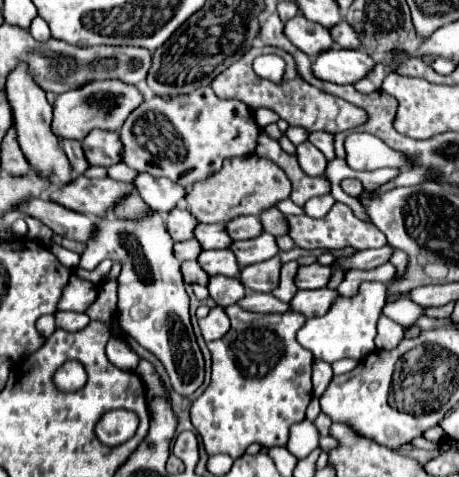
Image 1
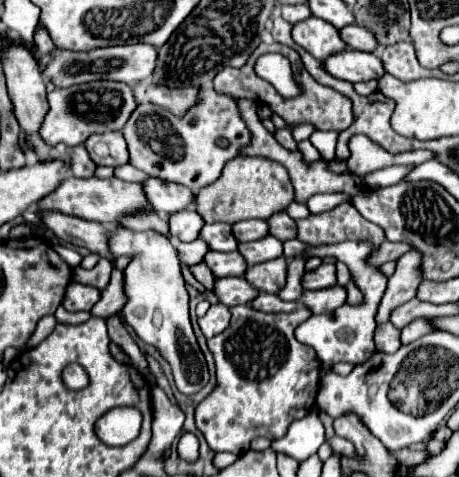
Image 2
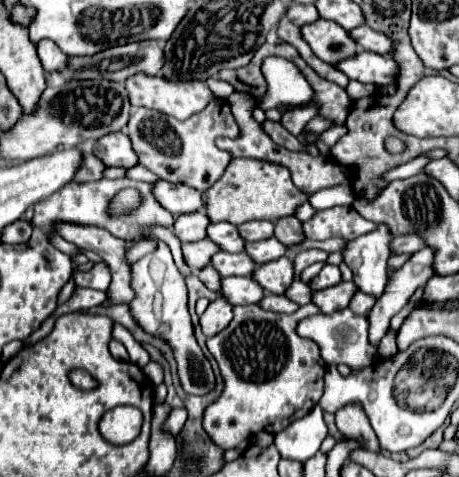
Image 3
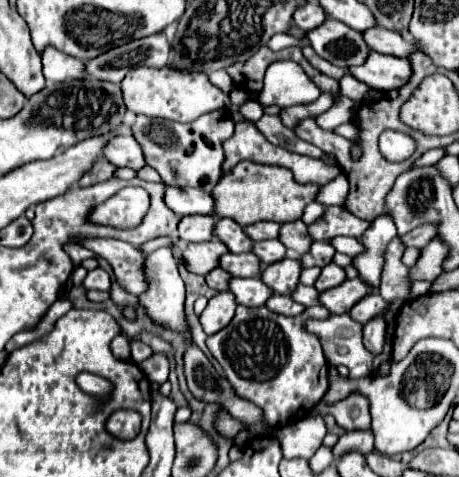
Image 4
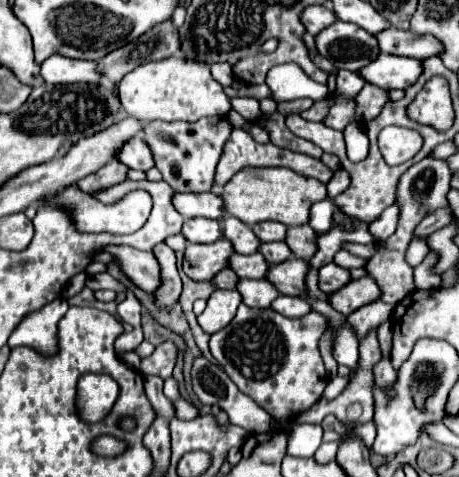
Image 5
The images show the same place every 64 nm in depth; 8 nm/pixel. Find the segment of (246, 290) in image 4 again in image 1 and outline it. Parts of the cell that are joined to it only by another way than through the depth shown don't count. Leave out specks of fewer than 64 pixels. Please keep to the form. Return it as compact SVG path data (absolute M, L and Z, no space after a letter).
M212 276L208 290L218 306L236 304L246 296L246 286L240 282L240 278L228 278L228 276Z

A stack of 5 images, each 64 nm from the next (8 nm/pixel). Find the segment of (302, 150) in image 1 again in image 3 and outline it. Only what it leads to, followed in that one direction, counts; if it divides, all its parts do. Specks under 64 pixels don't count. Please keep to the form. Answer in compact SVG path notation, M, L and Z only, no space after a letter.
M308 104L304 107L298 107L290 112L286 112L282 115L281 124L291 134L296 136L300 142L308 144L302 135L302 131L306 124L317 115L318 105Z

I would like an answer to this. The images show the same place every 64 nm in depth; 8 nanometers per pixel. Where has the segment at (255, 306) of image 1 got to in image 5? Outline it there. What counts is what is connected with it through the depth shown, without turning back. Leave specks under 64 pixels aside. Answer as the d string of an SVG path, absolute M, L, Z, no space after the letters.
M278 296L272 308L288 318L302 318L312 310L312 306L304 298L294 298L294 296Z

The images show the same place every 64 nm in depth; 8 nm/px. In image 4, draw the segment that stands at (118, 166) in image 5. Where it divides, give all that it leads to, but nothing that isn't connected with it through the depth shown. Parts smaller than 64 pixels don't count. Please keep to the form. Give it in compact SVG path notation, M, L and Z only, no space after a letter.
M104 158L104 160L100 160L100 164L96 164L96 168L92 168L92 172L84 174L78 184L80 184L80 188L88 188L88 186L92 186L92 184L106 182L106 180L114 178L114 172L116 172L116 170L118 170L118 166L114 166L112 162L108 162L108 160Z

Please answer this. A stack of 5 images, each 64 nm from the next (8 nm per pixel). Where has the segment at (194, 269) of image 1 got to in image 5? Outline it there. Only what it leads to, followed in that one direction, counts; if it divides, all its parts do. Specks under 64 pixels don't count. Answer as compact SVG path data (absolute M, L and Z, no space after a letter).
M226 268L226 272L220 272L216 278L214 278L214 284L218 288L236 288L236 282L238 282L238 276L234 274L234 270Z

